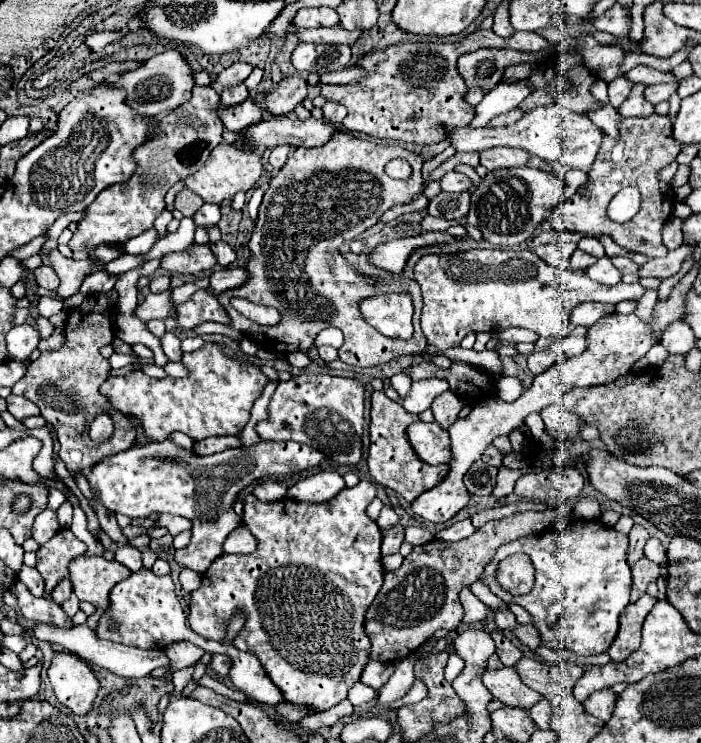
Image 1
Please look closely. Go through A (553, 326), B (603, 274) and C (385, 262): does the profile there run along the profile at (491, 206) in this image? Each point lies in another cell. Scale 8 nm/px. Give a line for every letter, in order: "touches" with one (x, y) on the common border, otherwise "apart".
A: touches (506, 247)
B: apart
C: touches (435, 231)

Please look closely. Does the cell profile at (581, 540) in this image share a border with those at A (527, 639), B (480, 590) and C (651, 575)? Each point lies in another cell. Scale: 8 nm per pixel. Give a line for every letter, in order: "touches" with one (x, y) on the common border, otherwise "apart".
A: touches (538, 632)
B: touches (492, 592)
C: touches (631, 584)

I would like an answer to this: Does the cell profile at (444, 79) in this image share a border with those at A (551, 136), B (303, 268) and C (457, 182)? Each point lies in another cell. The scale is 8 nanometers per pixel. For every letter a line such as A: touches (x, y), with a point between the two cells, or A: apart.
A: touches (456, 127)
B: touches (372, 138)
C: apart

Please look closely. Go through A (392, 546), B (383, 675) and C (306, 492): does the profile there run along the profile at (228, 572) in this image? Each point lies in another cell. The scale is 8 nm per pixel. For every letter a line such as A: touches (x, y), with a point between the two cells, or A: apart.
A: touches (380, 545)
B: touches (363, 670)
C: touches (315, 502)

